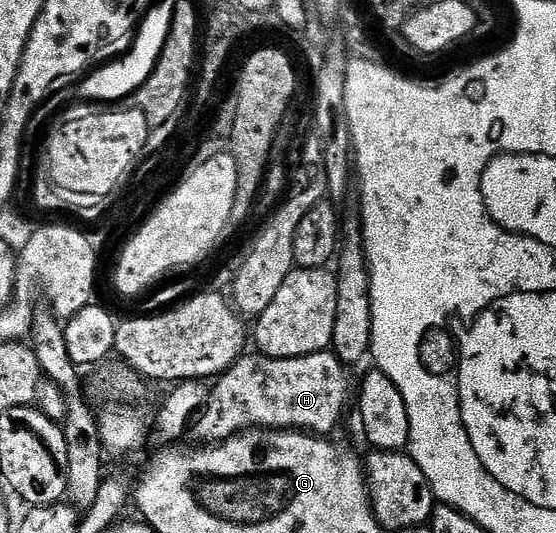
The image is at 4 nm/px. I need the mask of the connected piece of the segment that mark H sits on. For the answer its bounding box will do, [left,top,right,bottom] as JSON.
[193,353,351,445]

